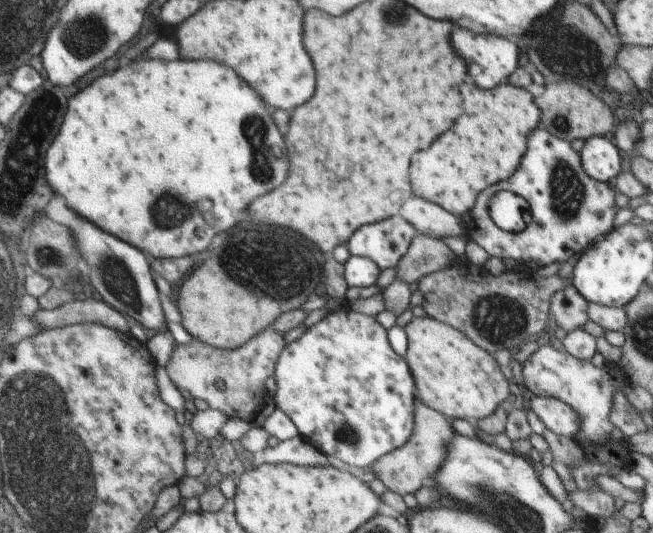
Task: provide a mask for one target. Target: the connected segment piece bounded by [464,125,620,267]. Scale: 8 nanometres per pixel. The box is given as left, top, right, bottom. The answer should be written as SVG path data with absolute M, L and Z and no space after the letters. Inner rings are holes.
M536 126L526 138L526 152L518 172L512 178L482 190L474 208L466 212L464 222L468 239L486 250L490 257L522 260L528 264L535 262L536 266L543 267L553 263L564 264L576 253L606 236L614 227L613 221L620 210L615 202L617 190L606 182L590 178L582 168L580 154L570 143L556 138L544 126ZM500 188L518 188L518 195L527 200L532 222L522 232L500 230L490 218L490 198Z

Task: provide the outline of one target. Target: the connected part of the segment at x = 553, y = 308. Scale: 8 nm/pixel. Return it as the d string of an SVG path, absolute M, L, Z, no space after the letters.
M570 284L552 296L549 309L554 322L569 333L589 320L587 308L588 301Z

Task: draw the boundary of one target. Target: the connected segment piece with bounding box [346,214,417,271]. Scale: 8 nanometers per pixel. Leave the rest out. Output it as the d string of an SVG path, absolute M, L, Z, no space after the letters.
M397 214L392 218L361 226L348 239L352 256L370 258L381 271L396 267L416 236L412 224Z

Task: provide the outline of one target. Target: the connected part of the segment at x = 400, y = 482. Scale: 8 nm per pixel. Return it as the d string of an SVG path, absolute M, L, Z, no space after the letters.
M416 396L414 398L414 432L412 432L412 436L408 438L408 442L404 446L394 448L392 452L374 460L370 469L375 478L381 480L388 491L401 495L414 493L423 486L432 484L430 478L434 476L434 472L441 470L441 466L446 460L446 454L448 454L448 444L452 442L455 433L449 418L426 406Z

